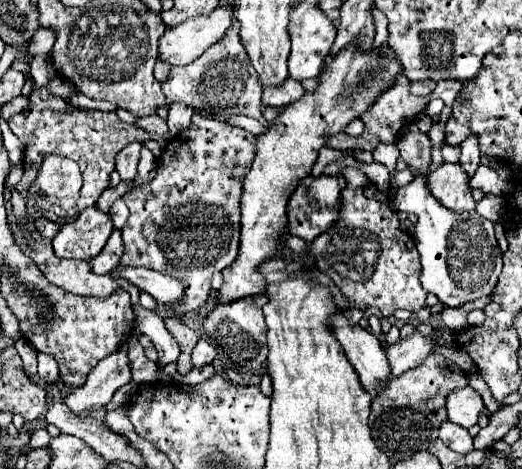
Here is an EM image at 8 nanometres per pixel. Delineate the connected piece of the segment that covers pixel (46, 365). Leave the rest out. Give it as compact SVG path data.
M38 354L38 378L52 386L58 382L58 364L52 356Z

